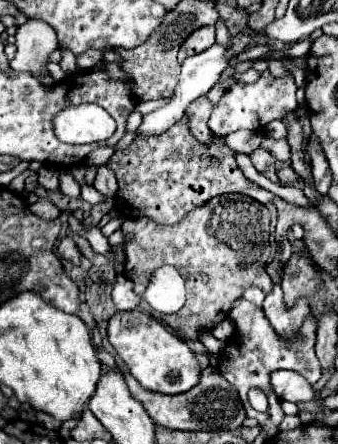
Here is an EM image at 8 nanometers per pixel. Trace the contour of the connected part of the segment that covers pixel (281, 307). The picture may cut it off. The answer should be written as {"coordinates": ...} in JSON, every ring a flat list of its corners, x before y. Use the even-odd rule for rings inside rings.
{"coordinates":[[281,282,273,284,271,294,265,296,263,310,265,310,265,316,269,318,271,326,277,330,277,334,283,334,285,338,291,338,291,340,295,338,297,328,301,328,303,318,307,318,307,314,311,312,307,298,297,298,293,302,293,306,287,306,283,300]]}

